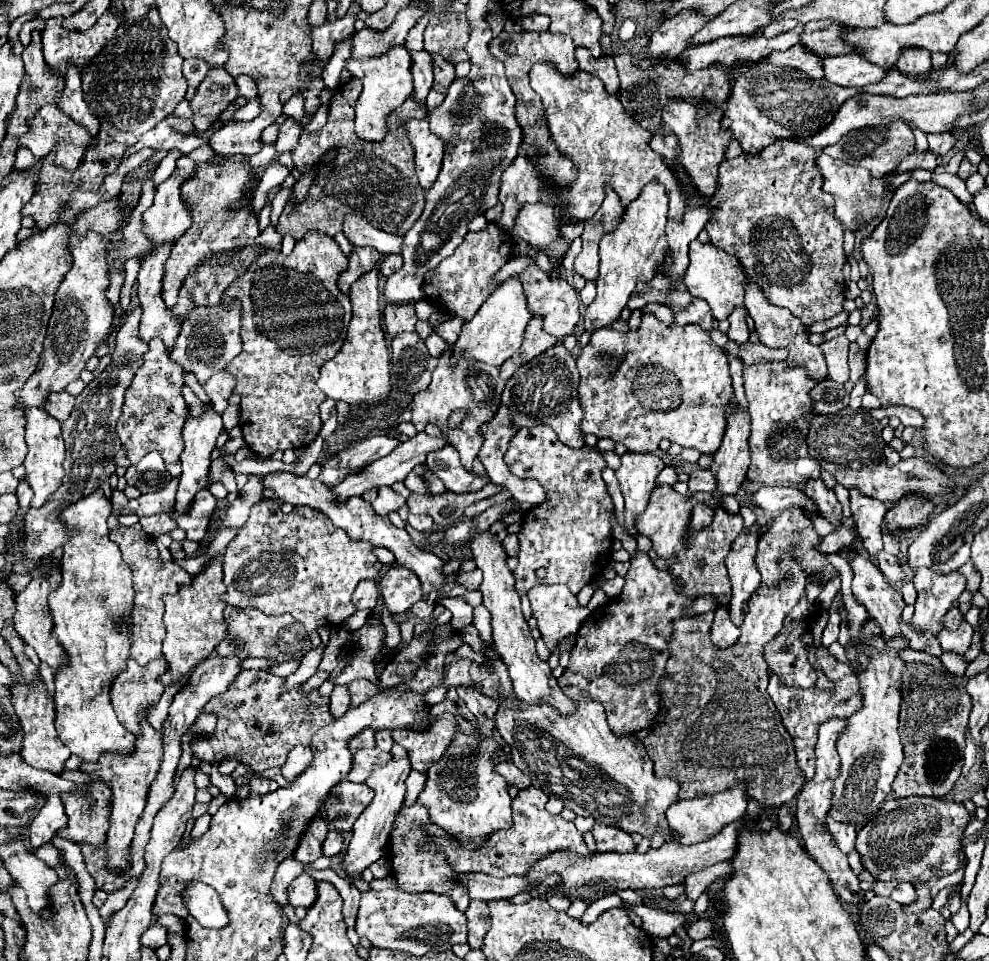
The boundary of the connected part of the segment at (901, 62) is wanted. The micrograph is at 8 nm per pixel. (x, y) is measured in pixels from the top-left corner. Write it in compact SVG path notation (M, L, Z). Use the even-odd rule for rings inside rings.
M901 50L901 58L897 60L897 70L911 76L921 76L931 70L931 54L927 50Z

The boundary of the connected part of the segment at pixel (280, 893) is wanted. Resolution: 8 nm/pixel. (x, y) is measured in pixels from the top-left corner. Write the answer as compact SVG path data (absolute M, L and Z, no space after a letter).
M295 856L291 858L285 858L283 862L279 862L277 866L277 872L275 872L275 878L273 878L273 884L271 884L271 894L273 898L281 904L281 906L287 906L287 886L303 872L303 864L295 860Z

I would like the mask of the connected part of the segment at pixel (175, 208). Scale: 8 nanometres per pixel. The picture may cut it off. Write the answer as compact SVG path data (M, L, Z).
M181 156L177 160L173 178L157 186L155 202L143 214L143 232L153 240L153 246L161 242L177 242L191 226L193 218L189 218L189 206L181 202L181 184L189 178L193 168L195 162L189 156Z

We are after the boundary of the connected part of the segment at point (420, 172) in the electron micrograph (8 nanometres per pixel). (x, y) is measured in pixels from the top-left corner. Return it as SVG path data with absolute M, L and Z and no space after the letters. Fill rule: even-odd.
M427 118L423 120L403 120L403 128L407 132L407 140L415 150L415 174L423 188L429 188L441 168L443 158L443 142L431 134Z

